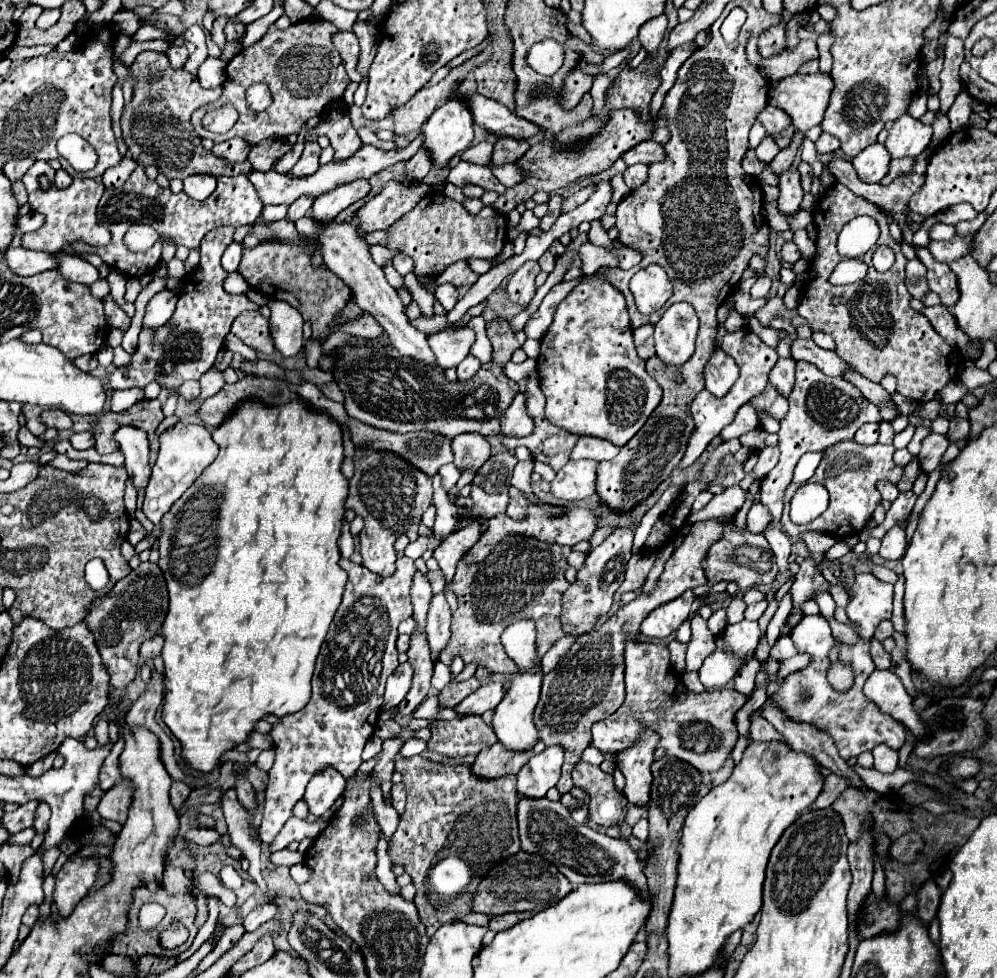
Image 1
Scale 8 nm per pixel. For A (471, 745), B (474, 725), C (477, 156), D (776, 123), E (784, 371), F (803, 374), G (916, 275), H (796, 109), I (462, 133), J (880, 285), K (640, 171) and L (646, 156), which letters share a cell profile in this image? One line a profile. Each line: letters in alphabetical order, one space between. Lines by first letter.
A B
C
D
E
F
G
H
I
J
K
L

